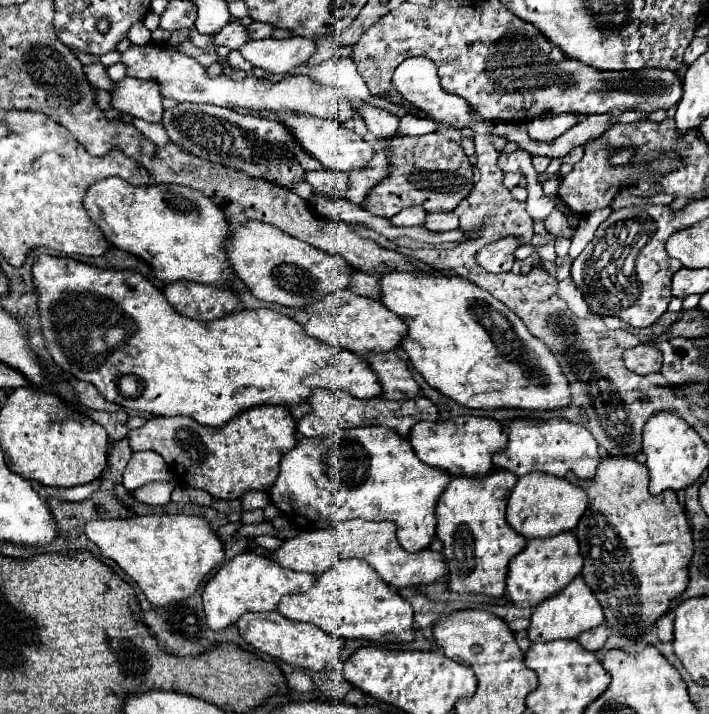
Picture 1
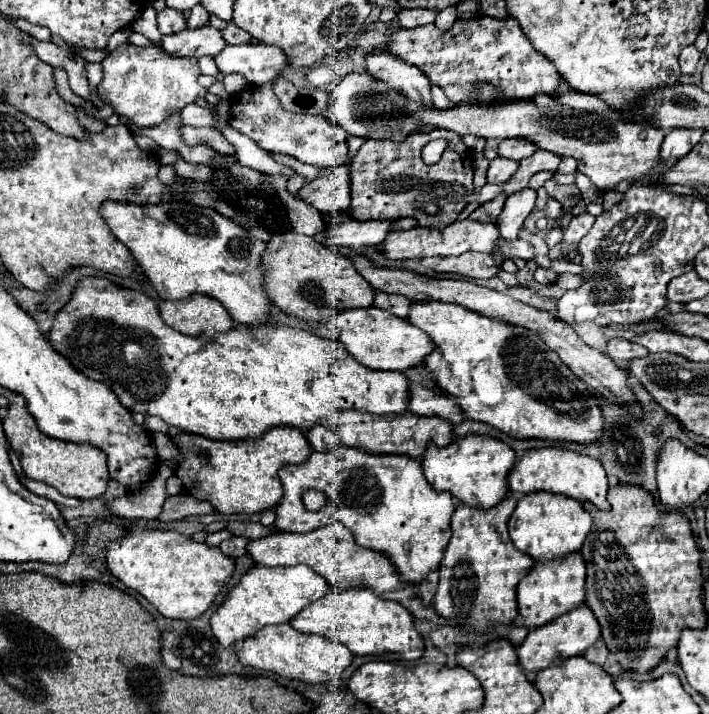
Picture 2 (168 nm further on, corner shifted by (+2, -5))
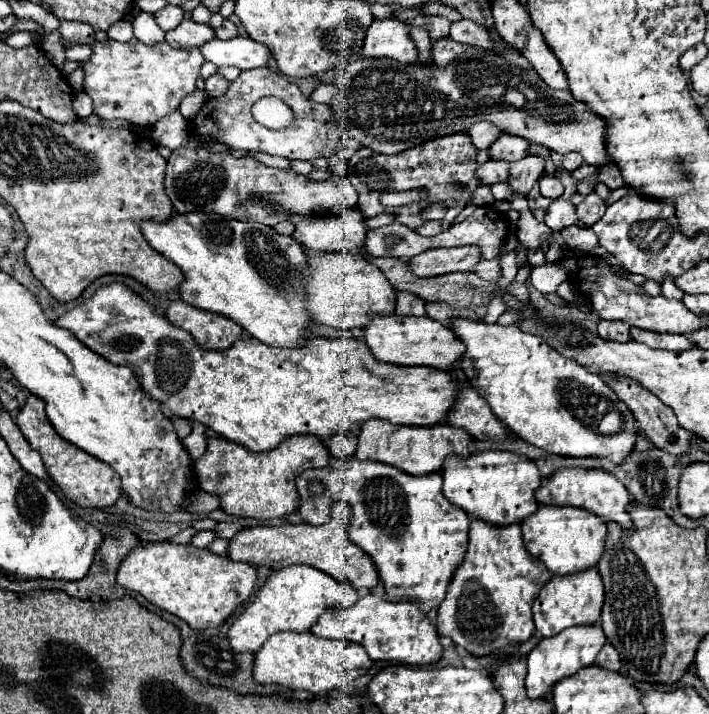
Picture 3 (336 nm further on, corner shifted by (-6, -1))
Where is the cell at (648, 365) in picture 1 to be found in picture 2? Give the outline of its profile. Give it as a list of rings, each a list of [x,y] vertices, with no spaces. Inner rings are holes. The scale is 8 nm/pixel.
[[[612,338],[608,344],[606,344],[606,354],[612,358],[612,360],[632,360],[632,358],[642,358],[642,356],[648,356],[648,352],[640,346],[640,344],[634,344],[630,340],[624,340],[624,338]]]

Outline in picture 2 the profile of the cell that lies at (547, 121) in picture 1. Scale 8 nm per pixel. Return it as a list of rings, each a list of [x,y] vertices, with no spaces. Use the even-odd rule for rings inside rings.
[[[506,138],[498,144],[498,154],[510,160],[522,160],[532,156],[538,150],[538,146],[526,138]]]

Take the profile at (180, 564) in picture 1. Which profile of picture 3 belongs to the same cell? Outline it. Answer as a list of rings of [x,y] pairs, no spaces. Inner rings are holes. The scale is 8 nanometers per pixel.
[[[170,542],[140,544],[126,556],[118,568],[118,584],[142,594],[154,606],[182,618],[194,630],[220,626],[254,594],[258,572],[248,562],[232,562],[226,556],[210,554],[208,550],[190,544],[176,546]]]

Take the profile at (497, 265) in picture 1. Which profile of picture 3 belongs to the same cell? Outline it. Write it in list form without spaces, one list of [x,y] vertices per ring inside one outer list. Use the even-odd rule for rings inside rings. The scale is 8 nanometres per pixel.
[[[462,246],[454,250],[442,250],[442,248],[426,250],[416,258],[410,258],[408,266],[412,274],[418,278],[432,278],[456,270],[466,272],[478,262],[480,262],[478,250],[474,250],[474,246]]]

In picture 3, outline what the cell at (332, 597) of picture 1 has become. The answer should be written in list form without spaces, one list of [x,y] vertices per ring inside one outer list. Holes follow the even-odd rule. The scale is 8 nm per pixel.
[[[360,592],[358,602],[346,610],[328,610],[312,626],[312,634],[320,638],[338,638],[356,642],[366,648],[372,660],[386,660],[394,664],[426,666],[442,658],[442,644],[436,626],[414,602],[388,602],[370,592]]]

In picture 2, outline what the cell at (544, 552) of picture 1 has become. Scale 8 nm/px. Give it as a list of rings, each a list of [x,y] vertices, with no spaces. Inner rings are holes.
[[[570,552],[550,560],[536,560],[530,572],[518,582],[518,588],[516,588],[518,614],[524,618],[526,628],[538,628],[542,624],[548,624],[554,618],[582,604],[584,580],[586,580],[586,564],[578,552]]]

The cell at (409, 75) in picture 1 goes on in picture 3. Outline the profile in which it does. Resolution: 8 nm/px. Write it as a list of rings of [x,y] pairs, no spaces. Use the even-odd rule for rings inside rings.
[[[396,16],[374,20],[368,26],[362,54],[368,58],[392,58],[398,62],[414,62],[418,58],[408,26]]]

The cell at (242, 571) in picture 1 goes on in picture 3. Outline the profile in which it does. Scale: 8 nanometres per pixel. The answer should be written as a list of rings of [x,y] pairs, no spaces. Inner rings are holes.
[[[288,566],[280,572],[272,572],[268,582],[260,588],[254,602],[240,614],[240,618],[232,624],[228,638],[230,646],[236,652],[256,654],[262,644],[276,632],[310,632],[310,626],[320,618],[320,614],[328,608],[342,610],[354,606],[358,600],[358,592],[348,582],[338,582],[320,570],[310,566]]]

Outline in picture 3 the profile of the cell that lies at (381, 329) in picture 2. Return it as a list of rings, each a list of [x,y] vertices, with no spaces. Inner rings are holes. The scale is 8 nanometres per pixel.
[[[392,314],[392,316],[372,318],[370,326],[364,328],[364,340],[370,346],[370,350],[376,354],[378,360],[388,362],[388,364],[400,364],[400,366],[432,366],[432,368],[438,368],[438,370],[448,370],[466,352],[464,342],[450,328],[446,328],[444,324],[440,324],[440,322],[436,322],[428,316],[400,318],[398,314]]]

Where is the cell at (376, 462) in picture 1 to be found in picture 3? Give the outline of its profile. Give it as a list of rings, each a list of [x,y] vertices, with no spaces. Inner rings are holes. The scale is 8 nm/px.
[[[332,458],[326,468],[304,470],[296,486],[302,500],[298,512],[308,524],[326,524],[334,502],[348,502],[352,510],[350,540],[372,558],[390,598],[428,604],[428,608],[440,606],[456,568],[466,556],[470,526],[468,514],[446,502],[440,474],[410,478],[410,474],[382,466],[382,462]],[[312,482],[324,486],[320,496],[308,490]]]

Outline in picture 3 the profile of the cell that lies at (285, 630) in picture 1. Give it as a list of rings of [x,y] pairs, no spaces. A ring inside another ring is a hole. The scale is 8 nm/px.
[[[310,632],[306,634],[272,634],[266,640],[266,646],[256,654],[254,660],[254,680],[258,684],[280,684],[290,690],[308,690],[314,696],[319,696],[334,690],[344,688],[356,678],[364,676],[372,666],[366,650],[354,642],[346,640],[326,640],[318,638]]]

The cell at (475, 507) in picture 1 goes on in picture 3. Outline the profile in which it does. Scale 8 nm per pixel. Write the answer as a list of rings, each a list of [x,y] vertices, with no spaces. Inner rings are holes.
[[[472,520],[470,524],[470,542],[468,542],[468,554],[462,562],[462,566],[456,570],[446,598],[438,608],[438,634],[444,638],[450,638],[458,648],[464,648],[472,656],[488,656],[508,644],[522,644],[530,640],[534,634],[534,622],[532,622],[532,604],[540,592],[540,588],[550,582],[552,574],[542,566],[542,562],[536,562],[532,554],[524,548],[520,524],[512,524],[506,528],[496,528],[482,520]]]

